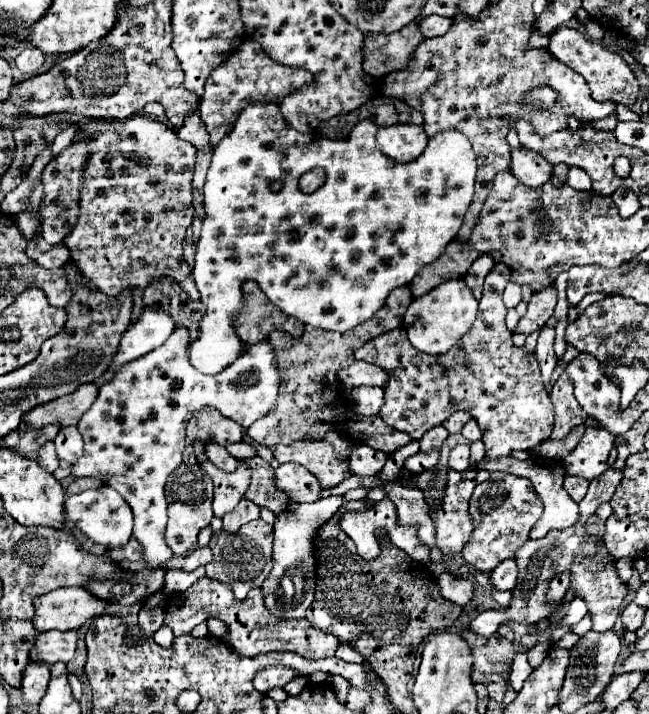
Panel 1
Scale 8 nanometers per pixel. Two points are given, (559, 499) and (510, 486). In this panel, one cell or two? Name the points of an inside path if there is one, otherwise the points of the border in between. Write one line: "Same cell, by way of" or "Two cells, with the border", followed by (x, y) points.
Two cells, with the border (490, 472), (504, 472), (505, 474), (525, 477), (532, 482), (535, 492), (542, 499), (543, 513), (534, 527), (532, 527), (529, 534), (530, 539)

